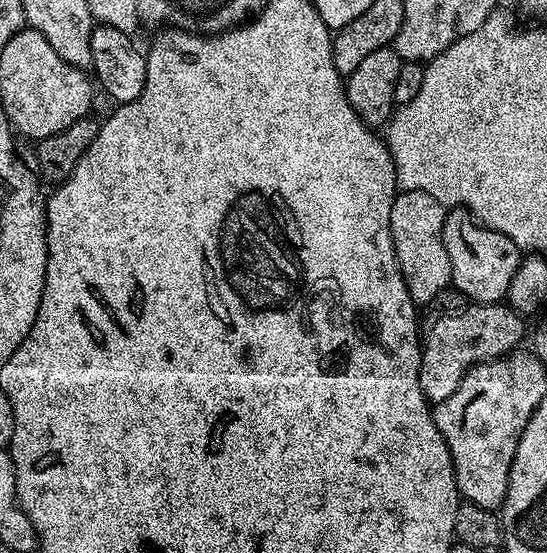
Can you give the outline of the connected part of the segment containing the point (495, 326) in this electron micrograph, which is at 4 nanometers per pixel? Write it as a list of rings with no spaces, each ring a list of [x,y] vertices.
[[[482,302],[479,304],[465,305],[465,310],[457,314],[444,314],[432,327],[427,327],[422,338],[422,364],[420,365],[420,383],[422,392],[428,397],[429,403],[435,404],[454,396],[458,384],[466,376],[466,372],[479,362],[491,362],[494,358],[502,358],[506,354],[513,353],[520,341],[525,341],[525,319],[517,314],[511,306],[499,302]]]

